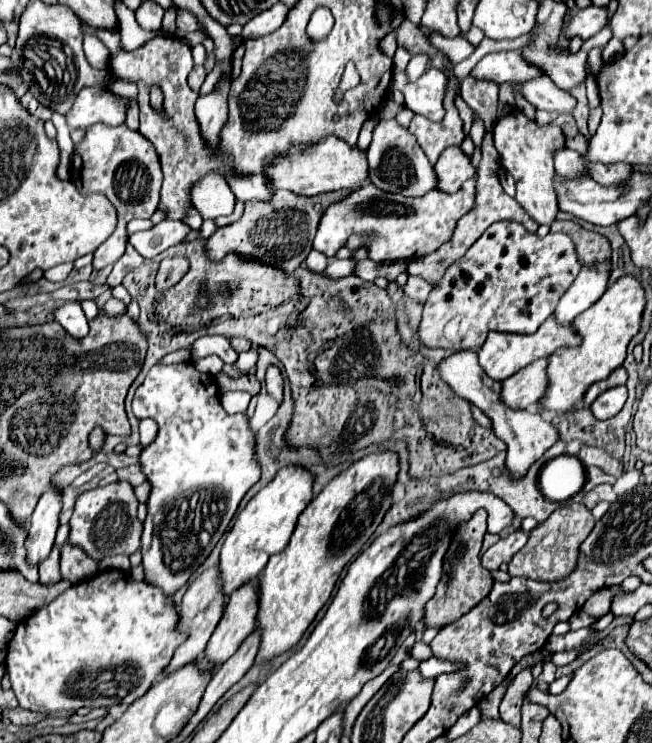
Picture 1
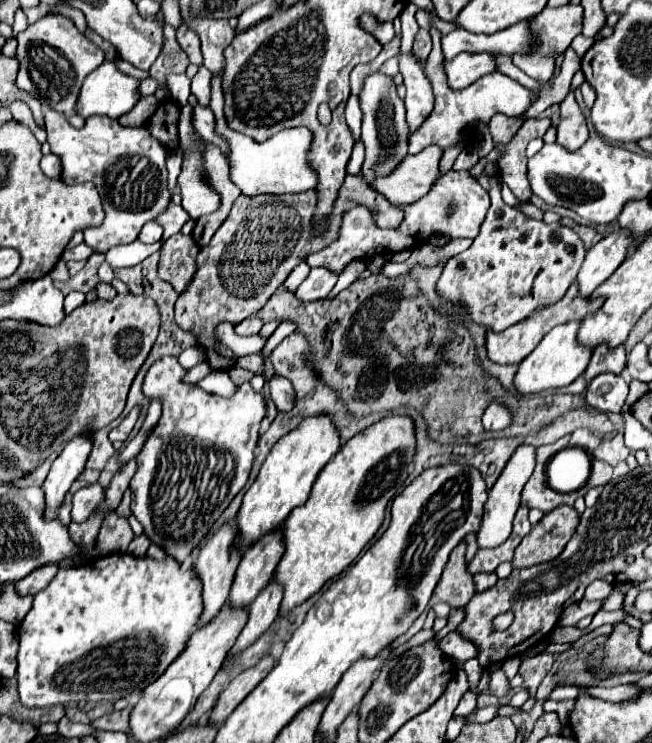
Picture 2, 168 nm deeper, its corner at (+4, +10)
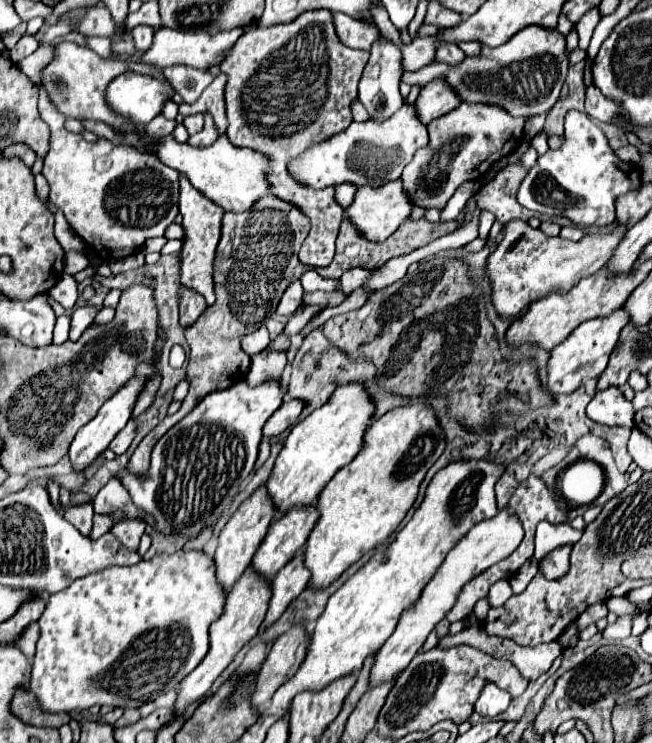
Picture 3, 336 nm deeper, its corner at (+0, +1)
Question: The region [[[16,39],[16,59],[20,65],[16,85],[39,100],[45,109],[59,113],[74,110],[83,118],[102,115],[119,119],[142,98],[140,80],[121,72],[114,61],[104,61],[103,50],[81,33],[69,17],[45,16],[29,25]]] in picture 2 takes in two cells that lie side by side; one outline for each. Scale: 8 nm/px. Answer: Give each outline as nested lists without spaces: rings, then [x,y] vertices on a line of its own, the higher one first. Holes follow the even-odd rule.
[[[54,14],[35,21],[16,39],[16,59],[20,65],[16,79],[18,89],[34,96],[45,109],[59,113],[76,111],[83,81],[104,62],[103,50],[81,33],[72,19]]]
[[[104,61],[101,66],[98,66],[85,78],[76,105],[76,114],[83,116],[83,118],[89,118],[91,115],[102,115],[119,119],[119,116],[127,114],[137,105],[137,102],[142,98],[139,91],[140,80],[124,74],[115,65],[114,61]]]

